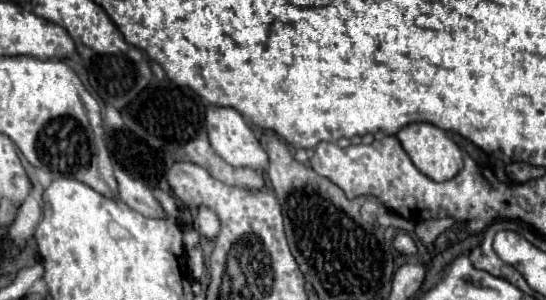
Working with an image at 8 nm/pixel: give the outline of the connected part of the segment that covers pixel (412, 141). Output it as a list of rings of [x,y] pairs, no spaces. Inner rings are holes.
[[[428,122],[404,126],[396,138],[414,166],[436,182],[454,178],[462,170],[462,152],[444,130]]]

